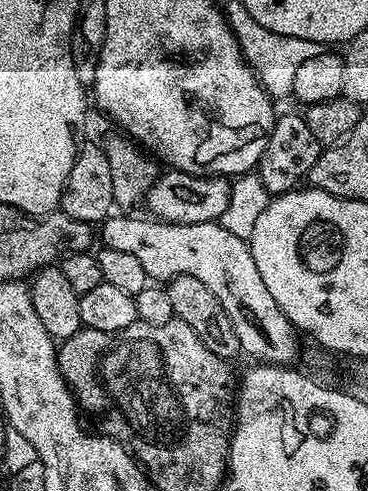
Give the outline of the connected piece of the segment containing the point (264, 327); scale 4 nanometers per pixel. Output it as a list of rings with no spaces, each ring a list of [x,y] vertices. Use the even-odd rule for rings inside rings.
[[[215,221],[200,223],[196,229],[196,269],[184,269],[184,275],[194,275],[203,285],[214,291],[218,303],[230,315],[230,323],[240,340],[240,348],[245,354],[256,357],[257,362],[269,365],[291,366],[299,351],[296,342],[298,330],[290,323],[290,319],[274,303],[274,295],[270,295],[266,283],[262,283],[262,275],[254,264],[251,244],[238,235],[230,235],[226,227]]]

